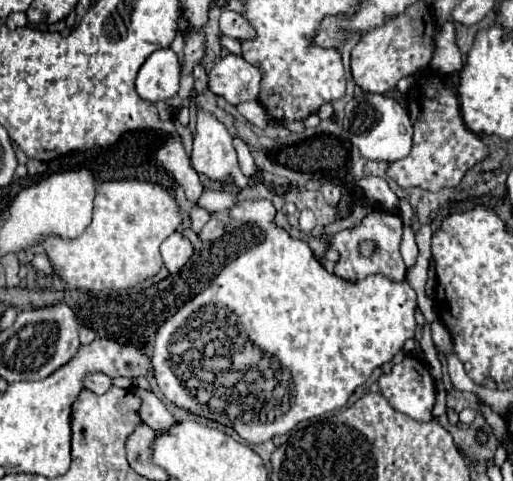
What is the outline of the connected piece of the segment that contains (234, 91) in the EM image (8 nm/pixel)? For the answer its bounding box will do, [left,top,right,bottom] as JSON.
[209,55,261,105]

